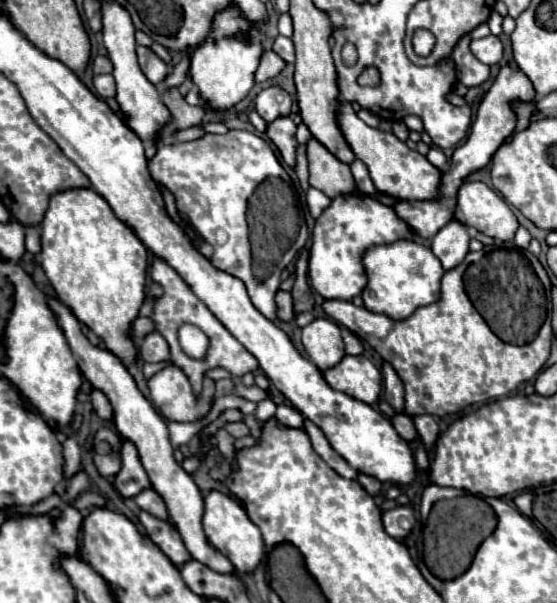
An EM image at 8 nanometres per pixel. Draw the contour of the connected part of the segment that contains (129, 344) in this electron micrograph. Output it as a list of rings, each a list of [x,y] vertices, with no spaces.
[[[70,189],[52,195],[48,211],[42,221],[42,269],[56,289],[58,299],[74,313],[74,317],[90,327],[104,343],[104,347],[114,353],[126,367],[136,361],[136,345],[130,337],[130,325],[138,317],[144,303],[146,289],[146,269],[148,269],[148,249],[126,227],[110,205],[94,189]]]

